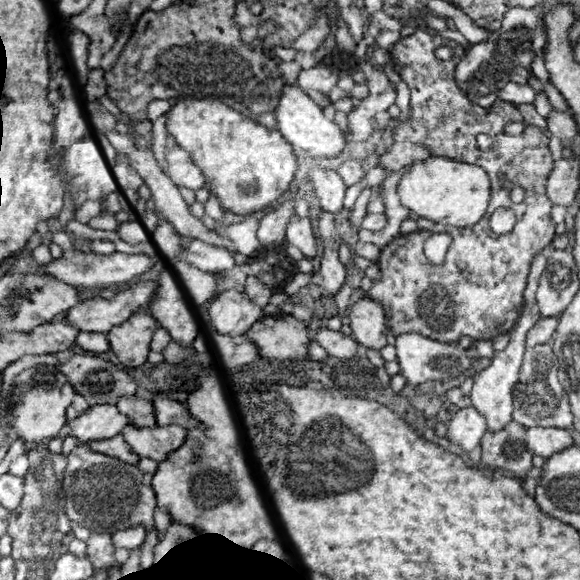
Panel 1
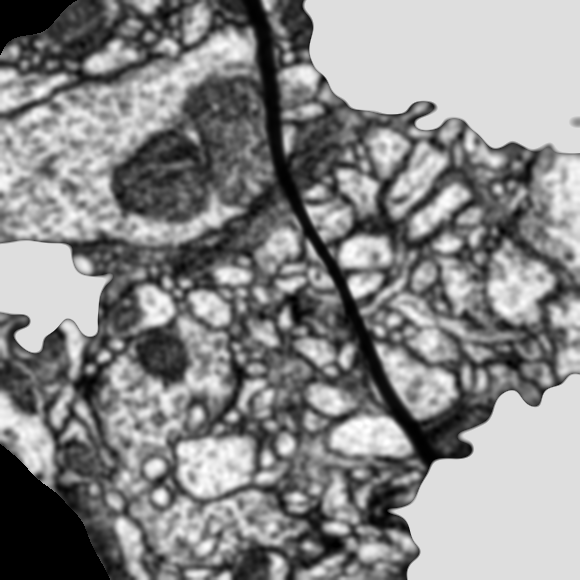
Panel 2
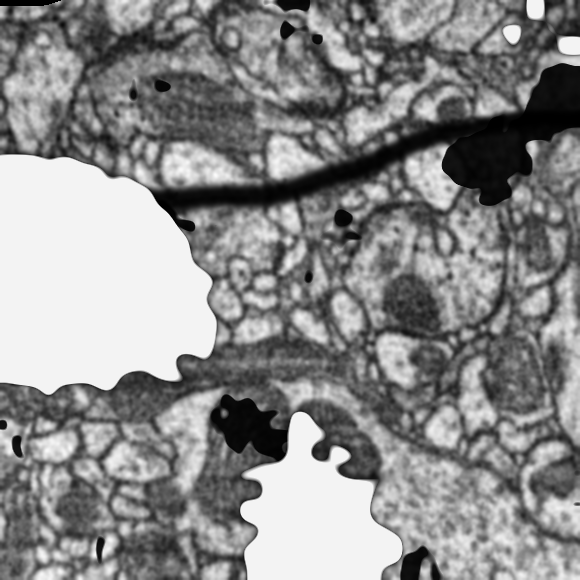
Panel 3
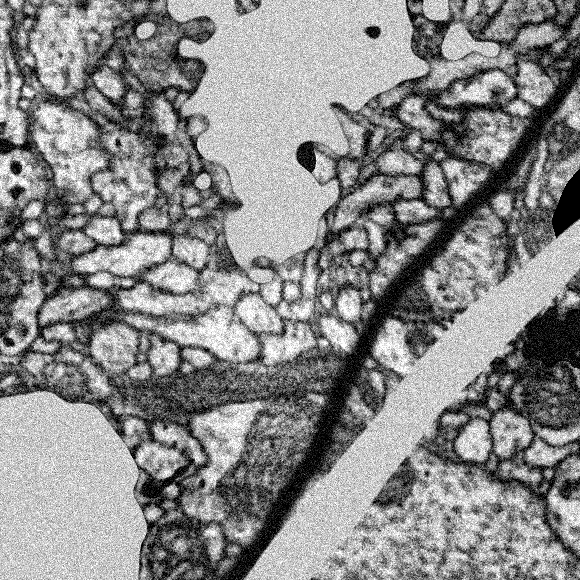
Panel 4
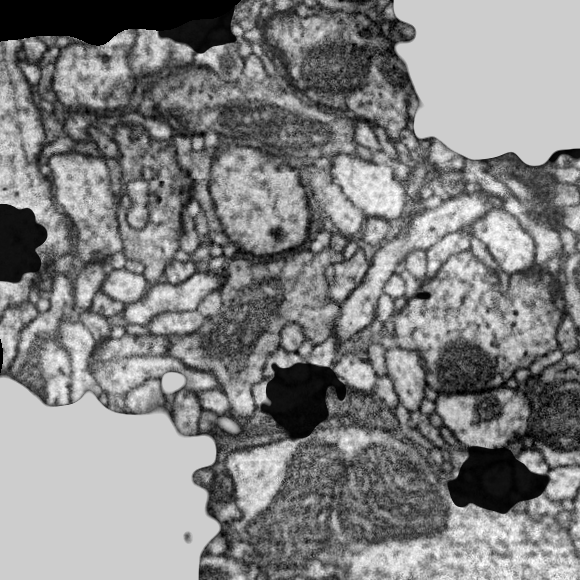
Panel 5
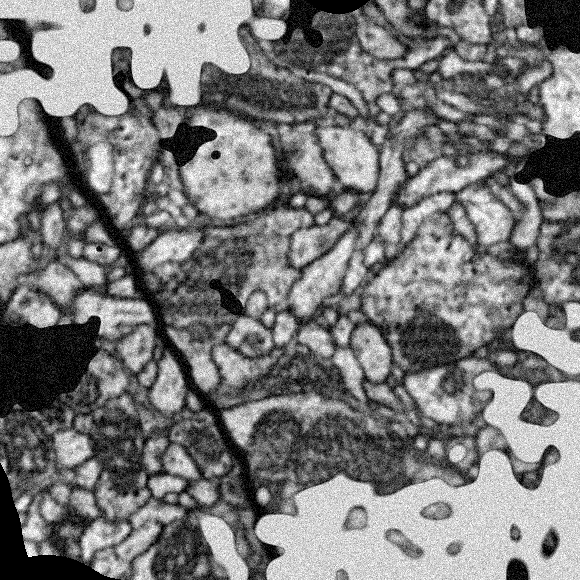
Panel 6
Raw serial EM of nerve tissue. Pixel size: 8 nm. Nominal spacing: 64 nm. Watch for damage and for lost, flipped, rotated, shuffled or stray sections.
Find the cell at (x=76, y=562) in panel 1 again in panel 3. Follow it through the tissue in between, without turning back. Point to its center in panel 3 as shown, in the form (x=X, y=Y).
(x=48, y=578)

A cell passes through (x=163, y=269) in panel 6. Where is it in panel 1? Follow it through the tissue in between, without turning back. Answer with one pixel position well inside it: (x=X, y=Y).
(x=211, y=259)

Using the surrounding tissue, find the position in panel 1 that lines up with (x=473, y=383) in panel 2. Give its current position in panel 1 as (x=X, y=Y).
(x=163, y=111)

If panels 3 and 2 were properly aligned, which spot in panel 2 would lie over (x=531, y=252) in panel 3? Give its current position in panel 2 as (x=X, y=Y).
(x=81, y=457)

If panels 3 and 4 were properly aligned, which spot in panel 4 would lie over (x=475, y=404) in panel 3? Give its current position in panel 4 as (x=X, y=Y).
(x=508, y=418)

